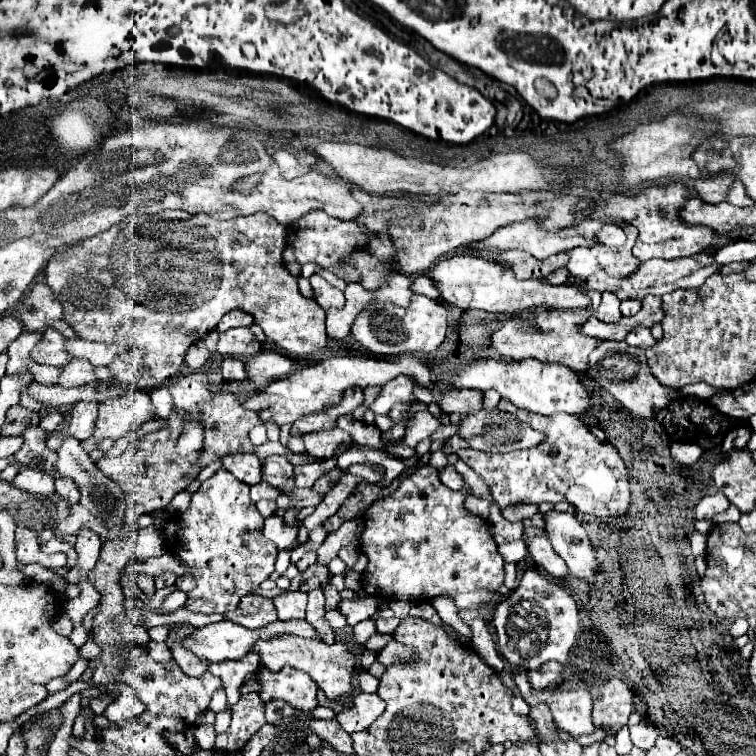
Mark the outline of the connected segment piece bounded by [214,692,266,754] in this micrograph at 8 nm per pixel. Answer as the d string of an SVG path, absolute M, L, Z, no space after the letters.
M250 692L240 698L240 702L232 708L230 728L216 736L214 750L224 754L242 752L246 742L266 724L264 718L264 702L256 692Z

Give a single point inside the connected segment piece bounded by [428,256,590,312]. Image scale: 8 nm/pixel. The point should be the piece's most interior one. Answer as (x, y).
(468, 282)

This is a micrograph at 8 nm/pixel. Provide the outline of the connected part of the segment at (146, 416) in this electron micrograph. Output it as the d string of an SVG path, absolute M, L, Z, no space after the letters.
M132 390L126 396L110 398L100 404L94 434L100 438L118 440L126 432L138 430L150 420L158 420L150 396L142 390Z

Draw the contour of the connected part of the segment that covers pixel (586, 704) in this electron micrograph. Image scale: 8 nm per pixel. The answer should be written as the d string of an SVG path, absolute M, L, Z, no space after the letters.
M526 672L516 674L514 680L524 700L531 706L540 702L548 704L554 722L570 736L592 734L596 730L592 724L594 702L588 690L572 688L564 692L536 691L529 684Z

